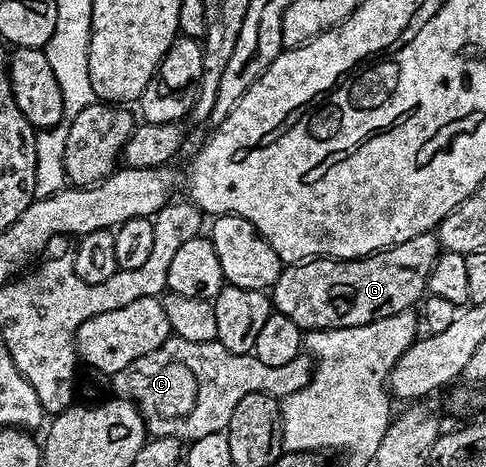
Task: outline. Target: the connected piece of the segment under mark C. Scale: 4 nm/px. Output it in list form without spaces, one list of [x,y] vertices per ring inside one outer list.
[[[174,337],[166,339],[153,353],[145,357],[137,357],[133,365],[125,365],[113,376],[113,383],[120,396],[131,400],[143,414],[143,423],[155,437],[173,437],[180,441],[194,441],[201,437],[209,437],[209,433],[226,432],[229,417],[233,417],[233,409],[241,401],[241,397],[249,397],[249,393],[265,393],[282,401],[287,395],[305,389],[313,374],[313,359],[310,354],[301,353],[293,357],[285,365],[265,365],[255,354],[242,355],[229,353],[225,345],[220,343],[202,343],[201,341],[185,341]]]

